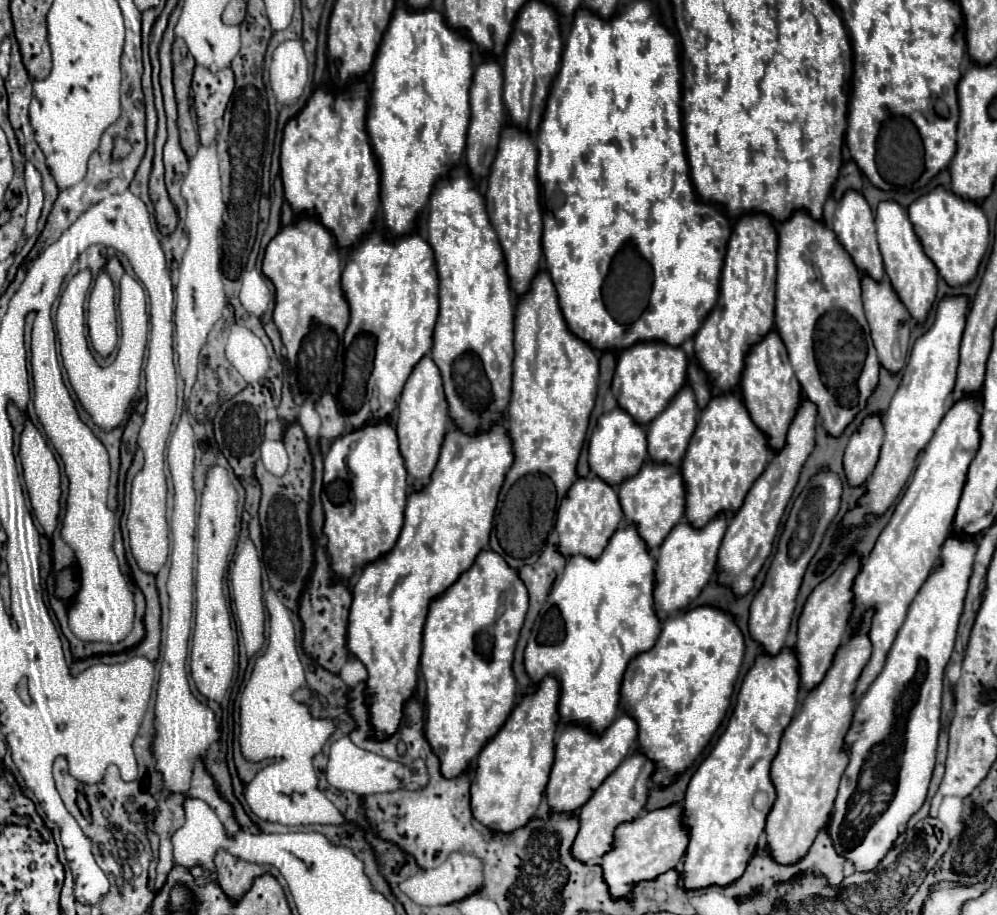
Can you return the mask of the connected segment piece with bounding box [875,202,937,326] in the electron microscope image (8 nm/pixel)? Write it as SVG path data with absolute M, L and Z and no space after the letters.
M881 202L877 208L877 238L879 238L879 250L885 264L885 274L895 292L899 292L899 300L903 300L907 312L911 312L911 318L921 326L935 302L937 296L937 268L935 264L925 256L913 226L907 218L907 212L895 204L895 202Z

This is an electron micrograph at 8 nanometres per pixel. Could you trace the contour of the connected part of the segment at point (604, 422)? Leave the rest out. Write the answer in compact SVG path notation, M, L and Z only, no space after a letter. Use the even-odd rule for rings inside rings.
M615 408L609 414L603 414L591 434L589 440L589 468L595 476L603 476L603 480L611 480L611 484L621 484L631 476L631 472L639 472L639 464L647 460L647 440L645 428L639 426L627 412Z

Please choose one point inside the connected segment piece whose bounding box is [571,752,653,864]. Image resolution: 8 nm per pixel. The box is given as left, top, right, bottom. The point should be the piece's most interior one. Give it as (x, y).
(621, 797)

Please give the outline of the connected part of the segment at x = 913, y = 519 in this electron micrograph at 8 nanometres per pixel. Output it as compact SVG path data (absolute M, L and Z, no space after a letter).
M963 398L949 408L935 430L935 436L923 450L913 480L895 506L889 524L879 534L869 558L861 564L861 570L853 582L855 612L851 618L851 632L855 632L855 624L859 624L859 616L863 616L863 608L875 608L875 620L871 620L873 654L867 668L863 668L863 676L859 676L855 698L863 696L863 692L871 686L871 680L875 680L875 676L883 670L883 660L887 658L907 610L935 568L943 540L951 534L951 522L967 478L967 468L979 448L979 418L977 402L973 398Z

